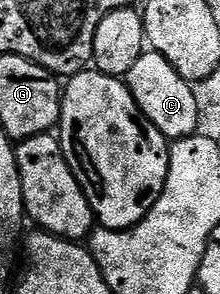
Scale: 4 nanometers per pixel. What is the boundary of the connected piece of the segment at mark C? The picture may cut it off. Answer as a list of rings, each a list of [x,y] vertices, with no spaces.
[[[146,50],[129,70],[126,83],[136,99],[141,116],[153,124],[170,142],[197,135],[198,102],[194,102],[194,87],[184,80],[162,54]]]

